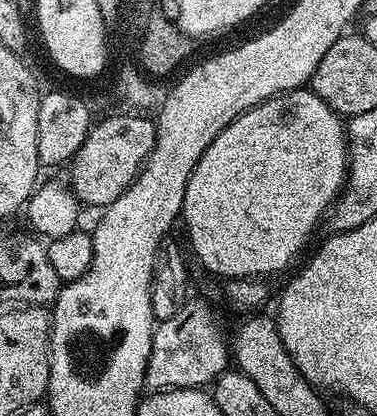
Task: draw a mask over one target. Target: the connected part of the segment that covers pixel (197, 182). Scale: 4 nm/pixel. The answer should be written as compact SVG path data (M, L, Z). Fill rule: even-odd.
M299 89L287 91L285 95L278 95L275 99L264 101L251 111L246 111L232 125L228 125L204 149L204 157L192 169L188 177L188 185L184 189L184 205L182 206L181 222L186 222L186 235L190 238L190 247L194 255L214 275L223 275L223 280L232 279L262 279L266 275L278 275L290 267L290 262L305 249L318 227L318 222L327 218L328 212L338 202L342 188L346 185L346 173L348 170L348 144L346 141L346 129L343 116L337 115L331 107L319 97L313 89Z

